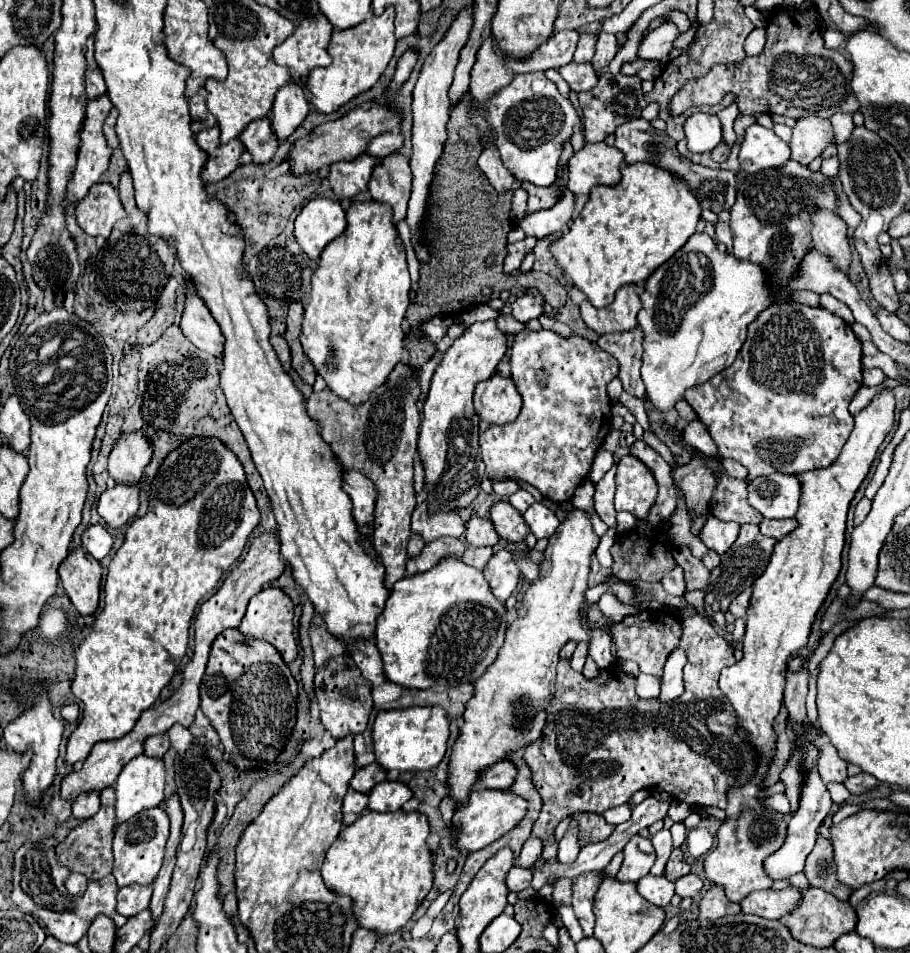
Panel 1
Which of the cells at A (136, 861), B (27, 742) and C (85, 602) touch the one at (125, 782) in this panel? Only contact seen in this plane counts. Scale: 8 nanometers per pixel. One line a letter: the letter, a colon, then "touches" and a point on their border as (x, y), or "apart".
A: touches (136, 814)
B: apart
C: apart

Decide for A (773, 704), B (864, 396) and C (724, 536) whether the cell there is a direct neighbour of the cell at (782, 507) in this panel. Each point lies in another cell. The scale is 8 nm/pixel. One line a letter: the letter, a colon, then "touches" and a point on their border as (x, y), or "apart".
A: touches (800, 494)
B: apart
C: apart

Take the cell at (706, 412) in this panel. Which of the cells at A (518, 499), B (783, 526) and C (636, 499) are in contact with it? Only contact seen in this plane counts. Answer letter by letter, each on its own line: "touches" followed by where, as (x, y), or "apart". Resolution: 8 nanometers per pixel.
A: apart
B: apart
C: apart

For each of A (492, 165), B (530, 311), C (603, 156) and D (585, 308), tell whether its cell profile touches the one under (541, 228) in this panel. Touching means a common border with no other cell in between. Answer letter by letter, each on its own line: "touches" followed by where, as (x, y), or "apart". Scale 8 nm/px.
A: apart
B: apart
C: touches (570, 191)
D: apart

